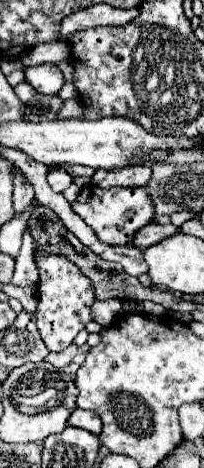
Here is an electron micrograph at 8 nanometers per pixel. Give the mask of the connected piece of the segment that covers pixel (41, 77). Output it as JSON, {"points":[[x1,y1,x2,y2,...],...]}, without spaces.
{"points":[[43,63,37,67,25,67,25,79,39,93,45,93,45,95,57,95,65,83,61,69,53,63]]}

